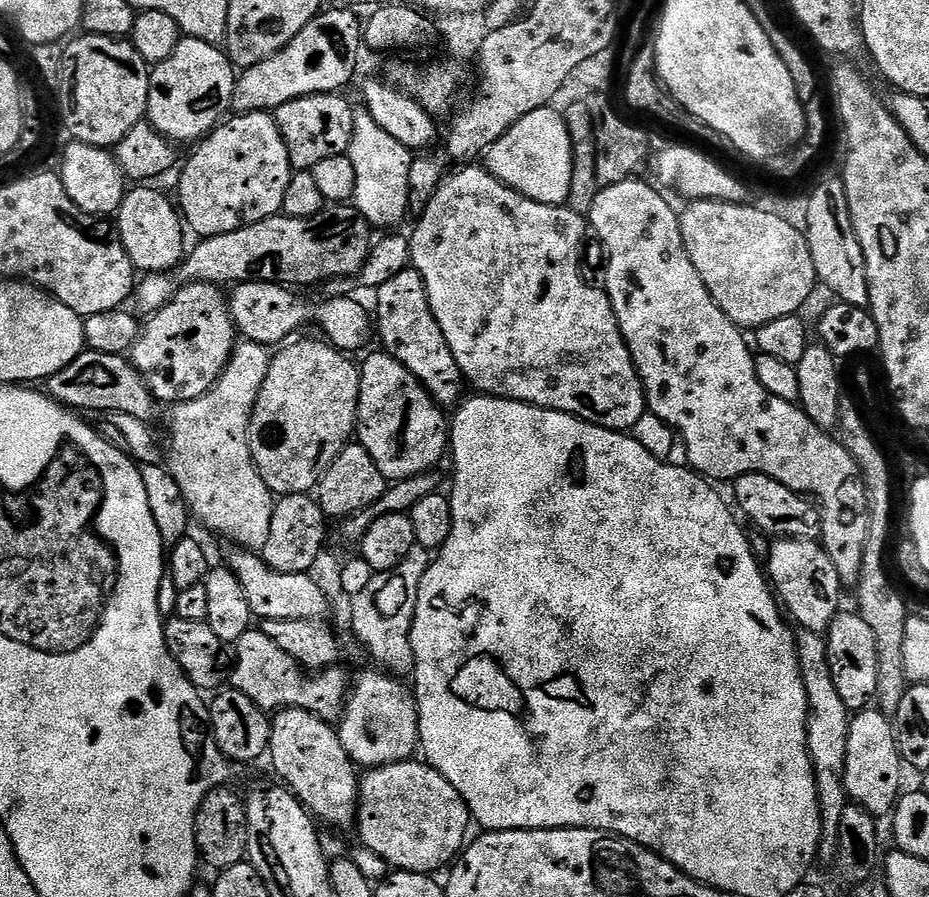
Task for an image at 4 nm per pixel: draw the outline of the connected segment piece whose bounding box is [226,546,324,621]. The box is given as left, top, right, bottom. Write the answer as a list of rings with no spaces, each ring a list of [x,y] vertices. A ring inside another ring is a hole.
[[[236,546],[226,560],[227,567],[242,582],[246,602],[250,602],[253,617],[266,620],[308,620],[324,604],[324,592],[311,580],[308,572],[279,572],[265,562],[263,555],[244,546]]]

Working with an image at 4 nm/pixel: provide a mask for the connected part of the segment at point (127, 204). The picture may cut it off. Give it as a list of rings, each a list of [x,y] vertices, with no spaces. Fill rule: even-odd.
[[[136,186],[133,192],[132,189],[125,191],[124,201],[114,216],[114,227],[120,234],[126,254],[132,260],[133,269],[140,271],[141,268],[144,274],[171,269],[177,262],[183,261],[186,255],[186,225],[181,213],[173,201],[171,204],[158,189],[152,187],[156,186]]]

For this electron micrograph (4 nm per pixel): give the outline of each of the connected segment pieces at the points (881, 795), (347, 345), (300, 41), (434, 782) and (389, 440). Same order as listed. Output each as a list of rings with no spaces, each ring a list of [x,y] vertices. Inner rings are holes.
[[[865,706],[851,717],[846,742],[846,774],[844,788],[849,801],[861,804],[877,818],[887,817],[902,795],[900,788],[900,747],[896,745],[893,721],[876,706]]]
[[[259,278],[241,281],[233,288],[235,289],[228,296],[229,312],[236,323],[237,331],[249,343],[265,346],[273,346],[272,344],[278,341],[281,343],[291,337],[294,330],[312,319],[326,328],[325,337],[329,343],[343,352],[351,352],[350,350],[360,347],[367,342],[371,332],[372,335],[374,332],[369,309],[367,312],[364,305],[348,296],[334,296],[316,305],[296,294],[295,289],[279,281]]]
[[[325,9],[307,23],[281,52],[245,69],[237,77],[231,111],[236,114],[267,112],[298,97],[341,91],[340,88],[353,78],[358,52],[362,49],[364,28],[356,14],[353,9]]]
[[[409,758],[369,767],[365,771],[368,773],[359,777],[360,798],[355,822],[355,827],[360,828],[359,843],[380,855],[393,869],[406,872],[428,872],[443,864],[451,865],[465,847],[464,835],[470,825],[470,813],[462,794],[458,794],[458,790],[454,790],[454,786],[450,786],[431,764],[417,760]]]
[[[387,350],[372,352],[365,358],[360,369],[360,397],[356,407],[356,426],[358,443],[374,458],[378,470],[387,476],[389,481],[404,480],[407,476],[416,476],[427,470],[431,464],[445,459],[450,448],[450,424],[444,420],[445,409],[437,404],[424,387],[424,383],[412,371],[396,360]]]

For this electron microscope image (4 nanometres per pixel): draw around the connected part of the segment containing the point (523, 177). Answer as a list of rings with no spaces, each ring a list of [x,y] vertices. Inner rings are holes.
[[[552,106],[526,114],[500,140],[486,151],[488,173],[522,193],[526,198],[543,204],[563,205],[570,194],[572,144],[567,123]]]

